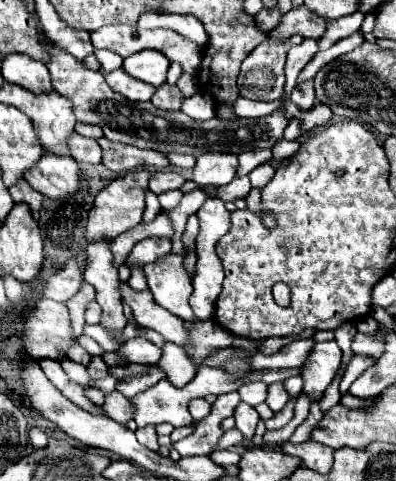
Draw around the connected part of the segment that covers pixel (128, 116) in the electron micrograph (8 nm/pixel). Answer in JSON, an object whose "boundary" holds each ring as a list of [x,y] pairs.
{"boundary":[[[47,37],[45,41],[49,49],[47,67],[53,77],[53,89],[73,101],[73,113],[79,121],[99,125],[109,141],[135,145],[139,149],[155,149],[161,153],[185,153],[195,157],[207,151],[239,155],[251,149],[271,149],[275,143],[283,139],[283,131],[289,123],[285,109],[277,109],[271,115],[259,119],[223,121],[219,117],[213,117],[209,121],[193,121],[181,111],[163,111],[153,103],[131,103],[129,99],[123,99],[123,95],[111,91],[111,87],[105,83],[99,71],[87,69],[79,59],[55,47]]]}

